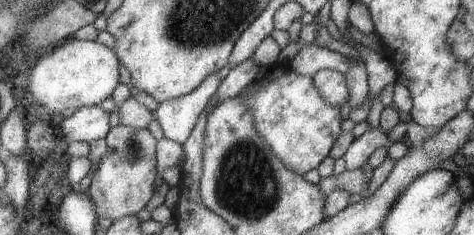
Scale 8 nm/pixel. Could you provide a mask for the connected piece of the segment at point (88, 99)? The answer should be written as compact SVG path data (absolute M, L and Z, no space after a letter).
M67 39L50 52L37 56L35 63L29 63L27 100L45 105L55 113L67 107L79 109L83 106L96 106L109 98L119 83L119 64L115 52L97 41Z

